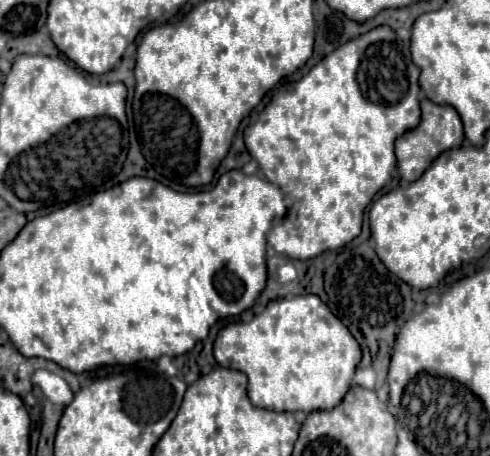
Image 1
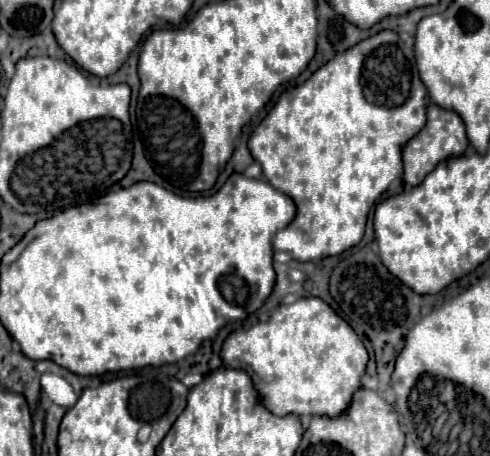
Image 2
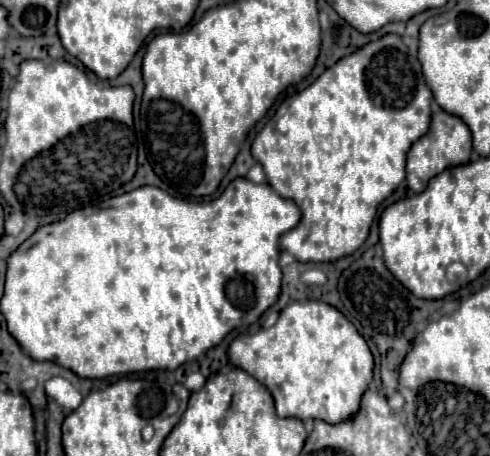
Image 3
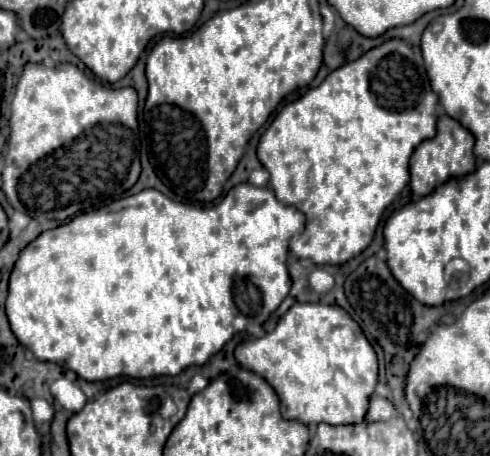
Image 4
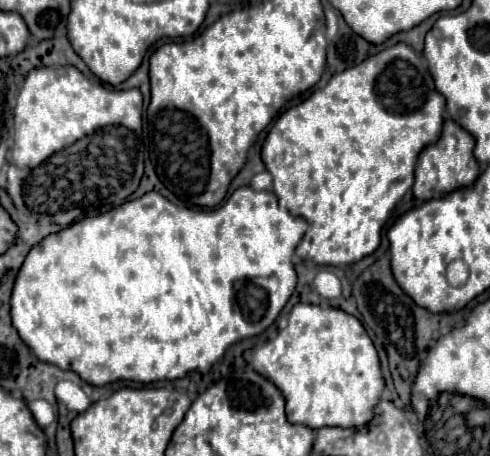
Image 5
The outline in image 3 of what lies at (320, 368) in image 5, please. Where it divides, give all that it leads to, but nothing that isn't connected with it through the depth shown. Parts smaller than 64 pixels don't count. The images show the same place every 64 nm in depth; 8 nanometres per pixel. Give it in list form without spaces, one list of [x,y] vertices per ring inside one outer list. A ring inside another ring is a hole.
[[[320,300],[288,304],[272,328],[238,336],[228,356],[234,366],[266,384],[282,418],[312,418],[328,424],[352,420],[374,378],[374,356],[366,340],[338,308]]]

